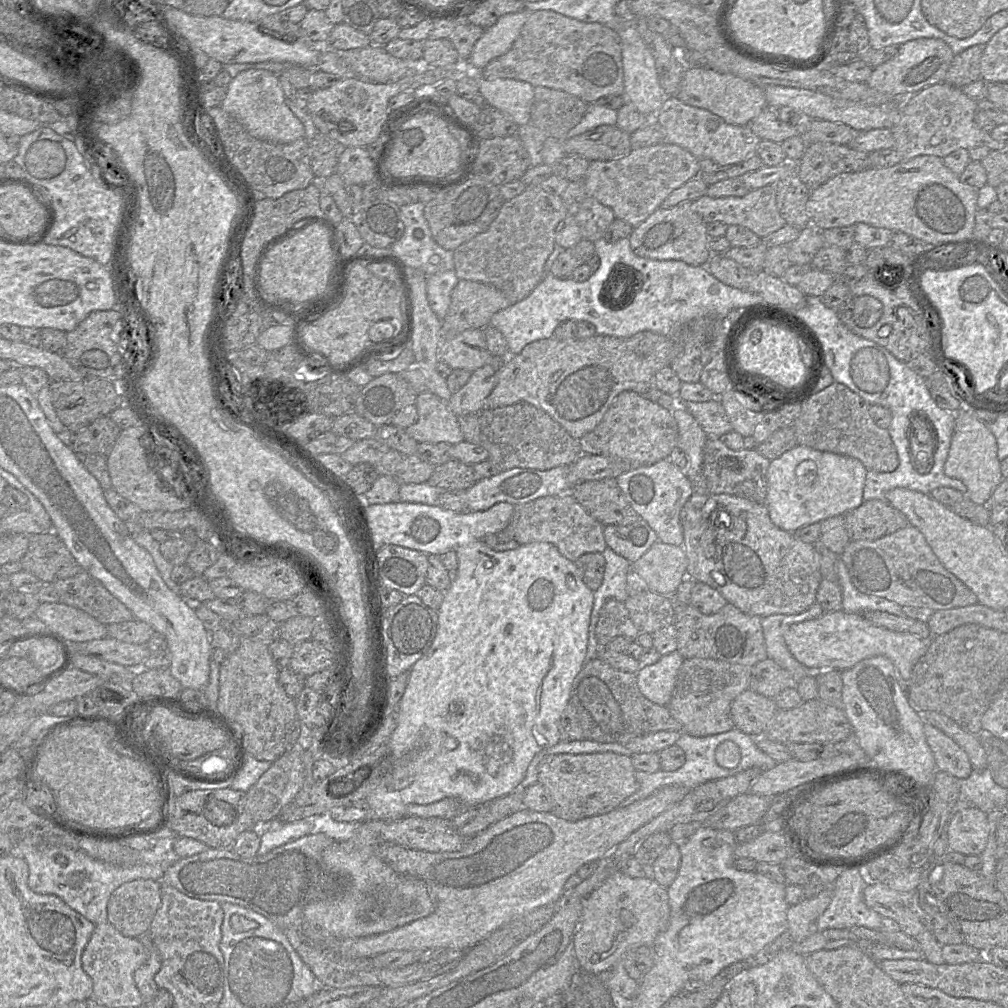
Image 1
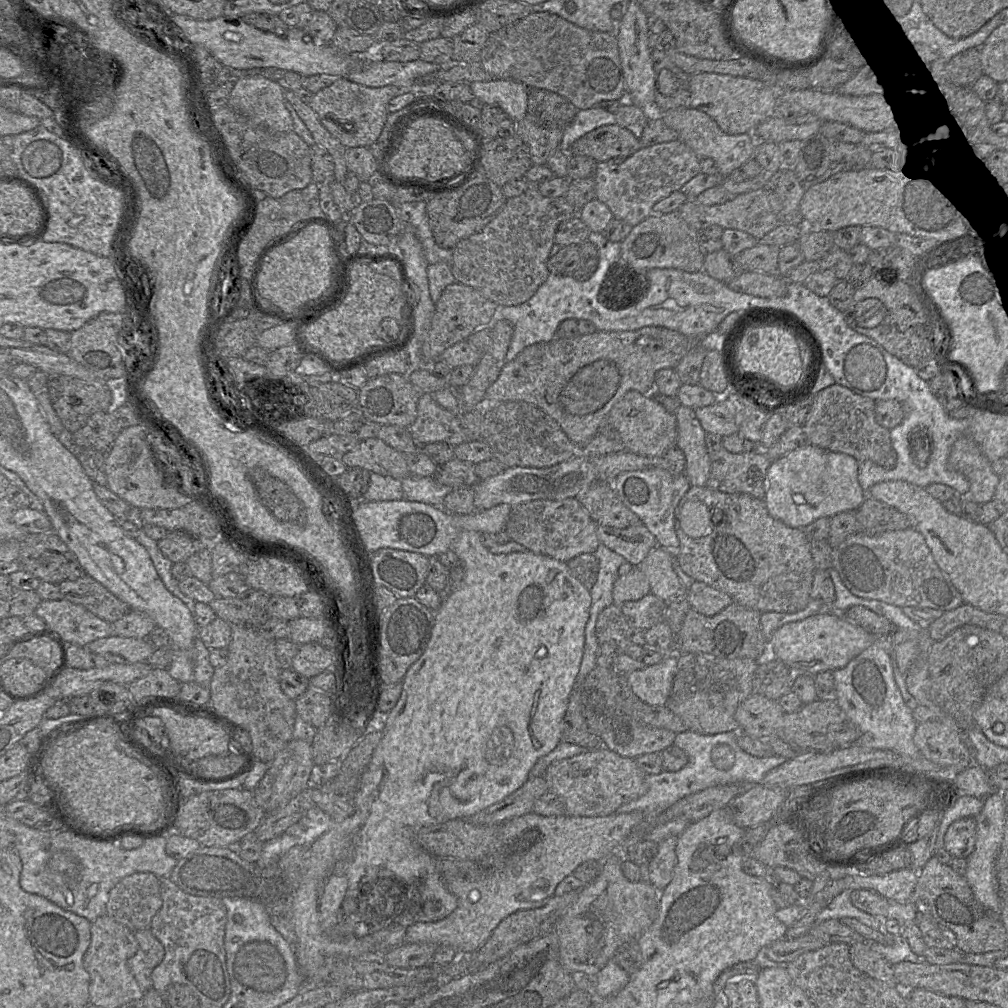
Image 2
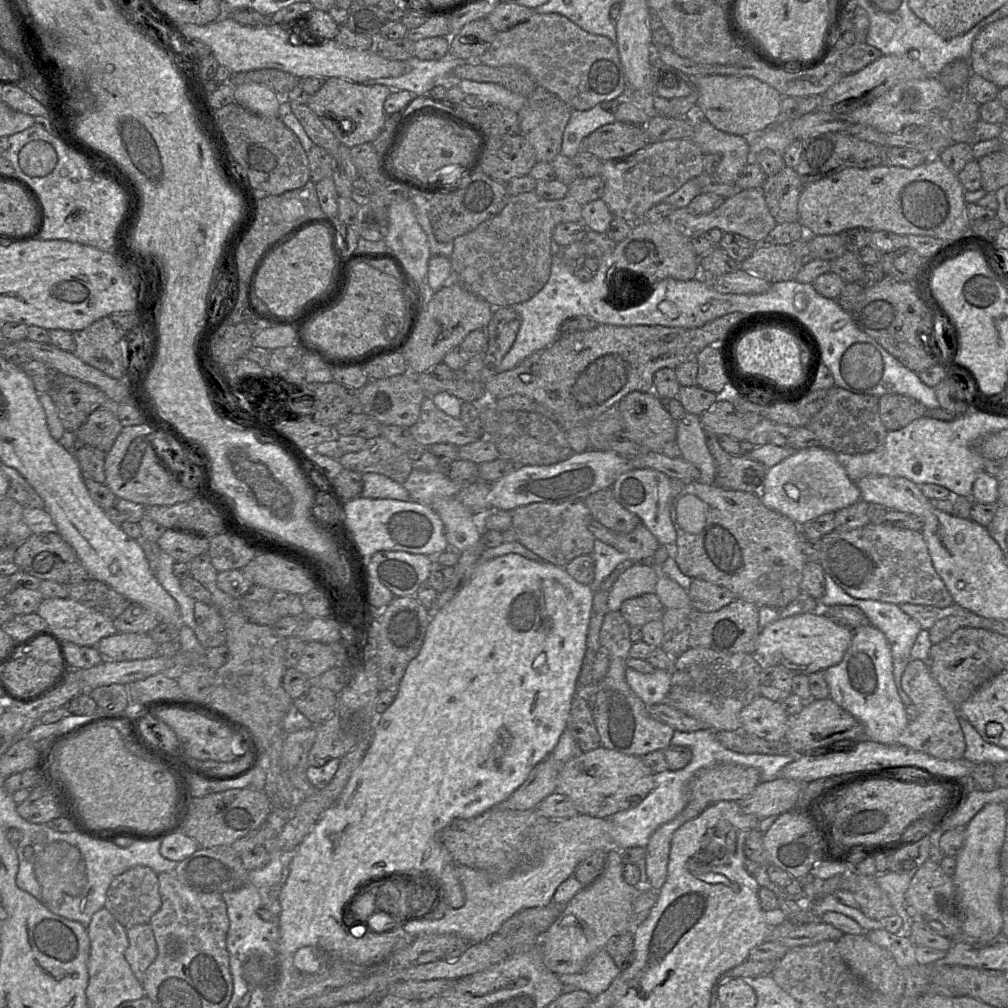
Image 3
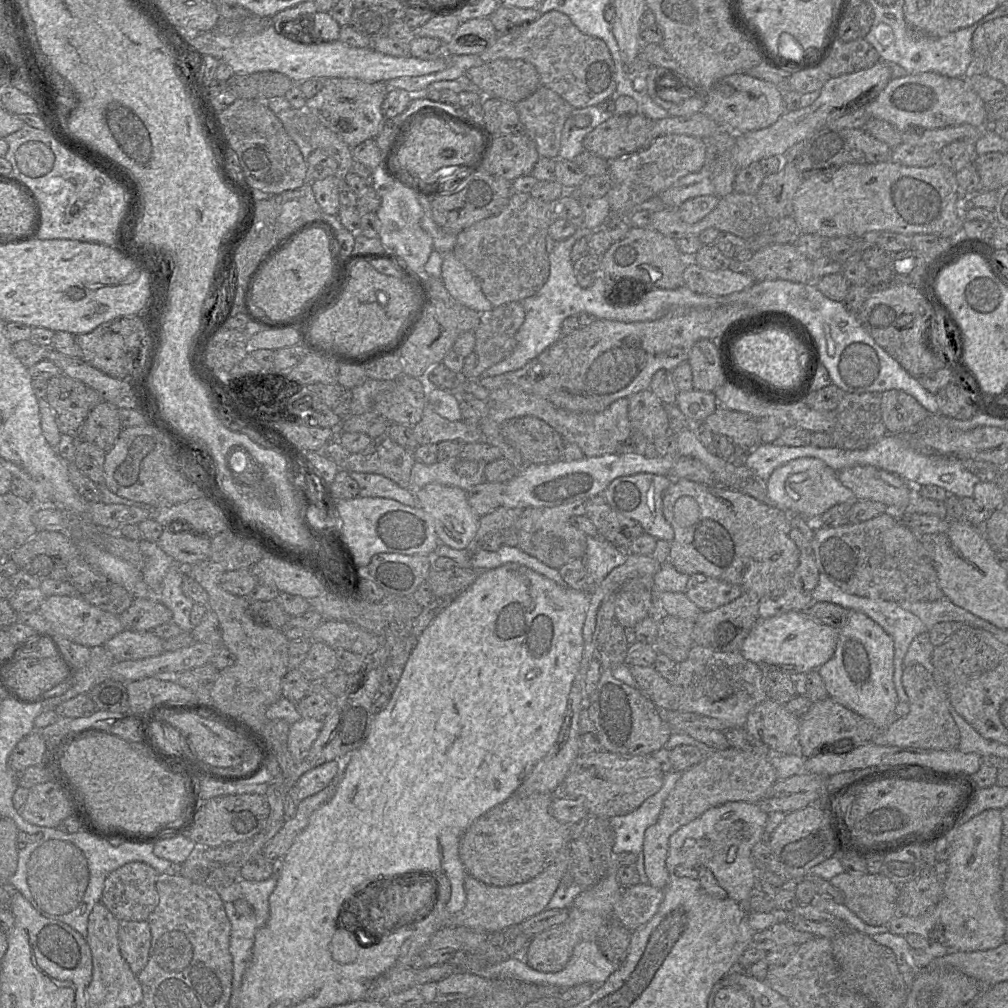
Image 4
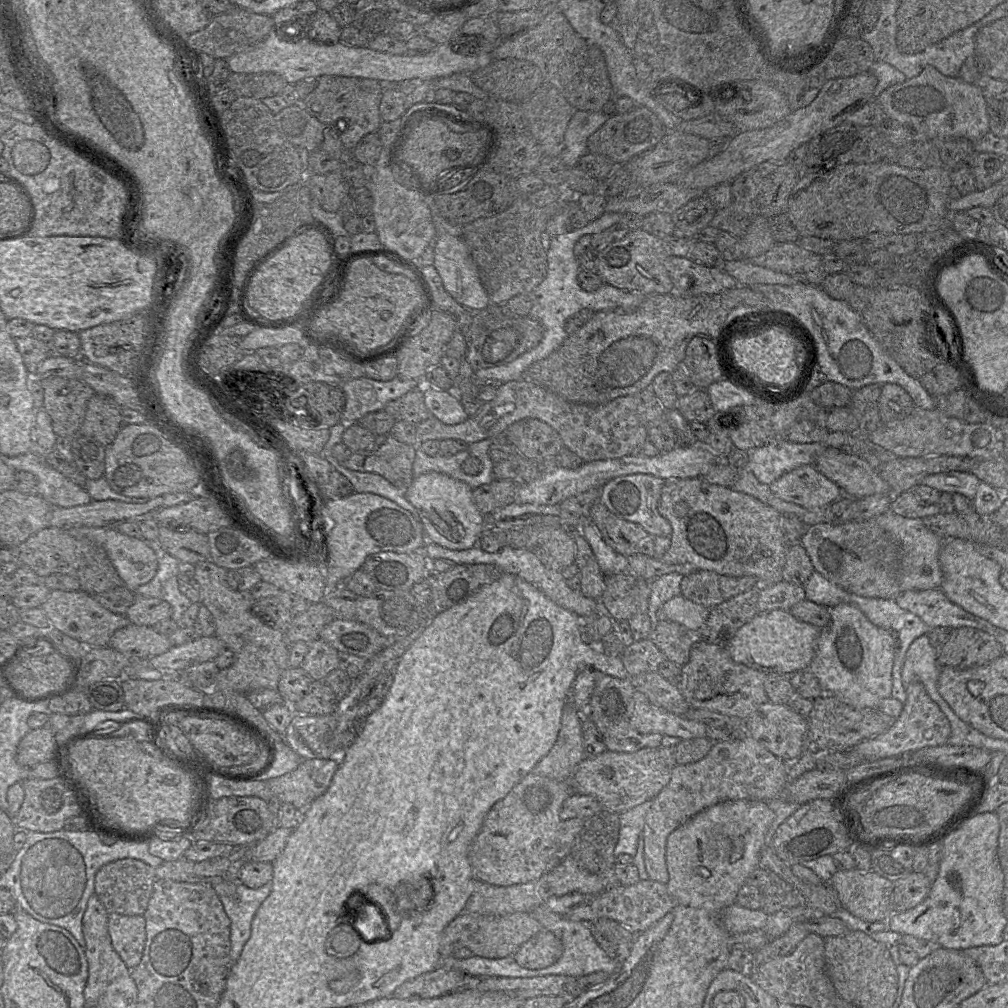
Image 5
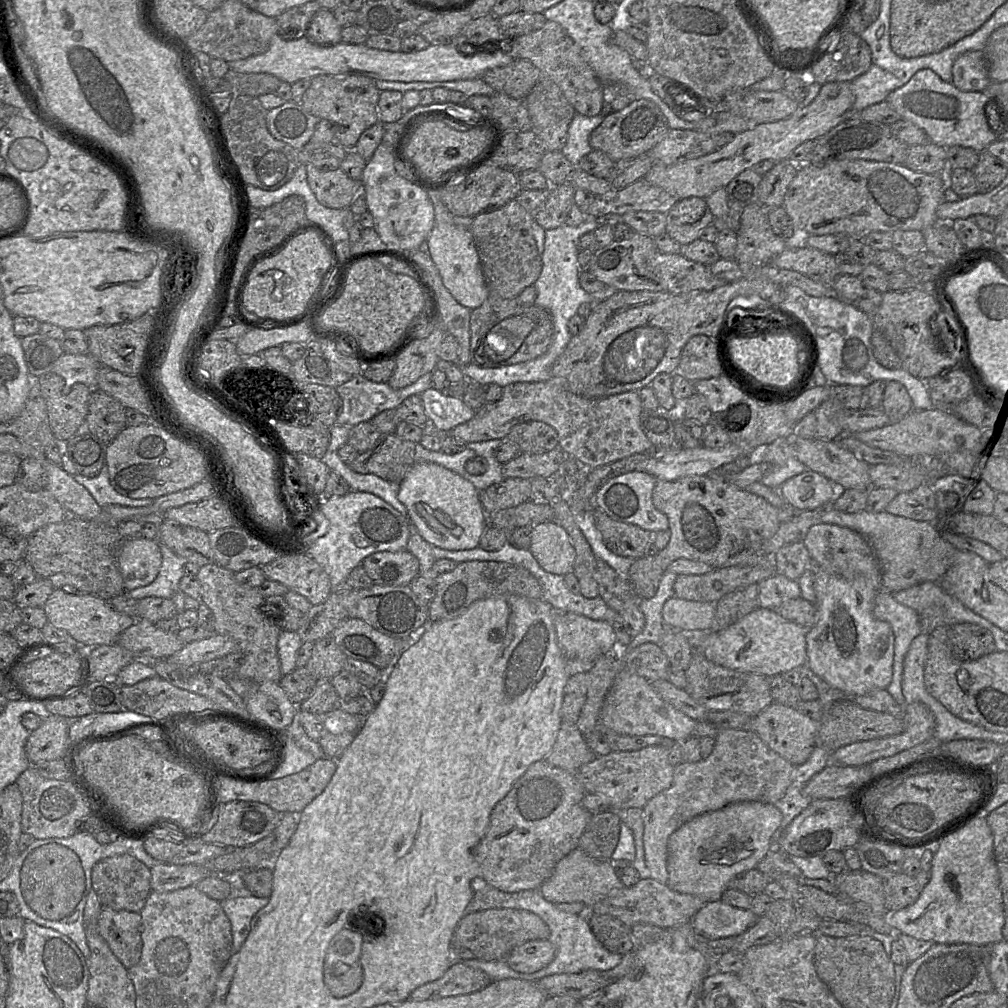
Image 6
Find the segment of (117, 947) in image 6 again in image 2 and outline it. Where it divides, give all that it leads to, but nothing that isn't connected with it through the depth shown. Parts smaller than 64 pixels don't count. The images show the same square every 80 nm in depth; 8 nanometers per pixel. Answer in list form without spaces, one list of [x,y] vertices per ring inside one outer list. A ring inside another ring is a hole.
[[[150,928],[134,932],[134,937],[138,950],[129,959],[129,968],[140,988],[146,992],[152,989],[151,973],[162,962],[165,951]]]

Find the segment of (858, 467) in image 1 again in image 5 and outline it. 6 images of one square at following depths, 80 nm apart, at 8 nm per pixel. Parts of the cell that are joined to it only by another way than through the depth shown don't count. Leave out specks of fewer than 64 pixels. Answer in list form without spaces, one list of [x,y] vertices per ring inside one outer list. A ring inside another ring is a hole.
[[[804,465],[789,471],[771,483],[769,487],[776,497],[808,510],[824,510],[826,506],[843,495],[839,486],[820,473],[814,465]]]

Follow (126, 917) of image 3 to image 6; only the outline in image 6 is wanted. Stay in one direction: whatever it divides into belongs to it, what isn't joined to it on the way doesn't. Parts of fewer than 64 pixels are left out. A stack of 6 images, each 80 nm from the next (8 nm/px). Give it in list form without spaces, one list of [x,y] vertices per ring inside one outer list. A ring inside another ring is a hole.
[[[128,854],[115,855],[98,861],[92,868],[92,889],[103,907],[116,911],[126,910],[139,912],[142,910],[151,893],[151,870]]]

